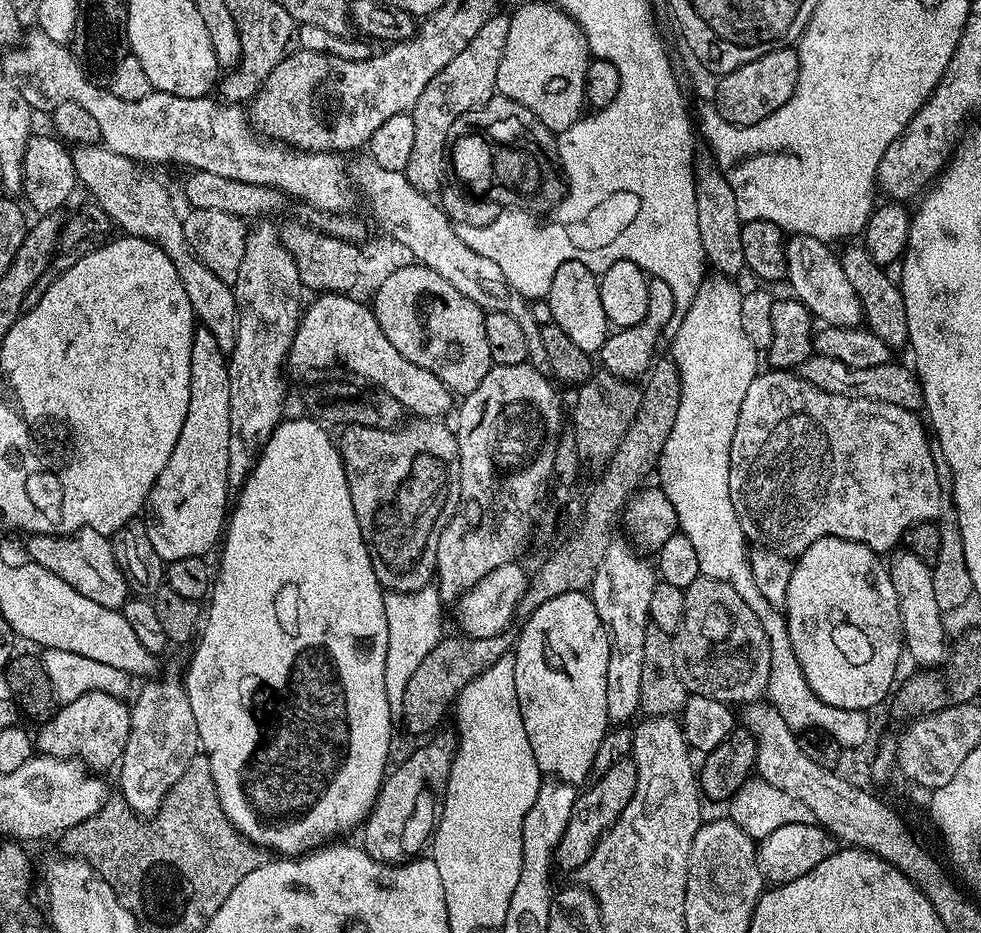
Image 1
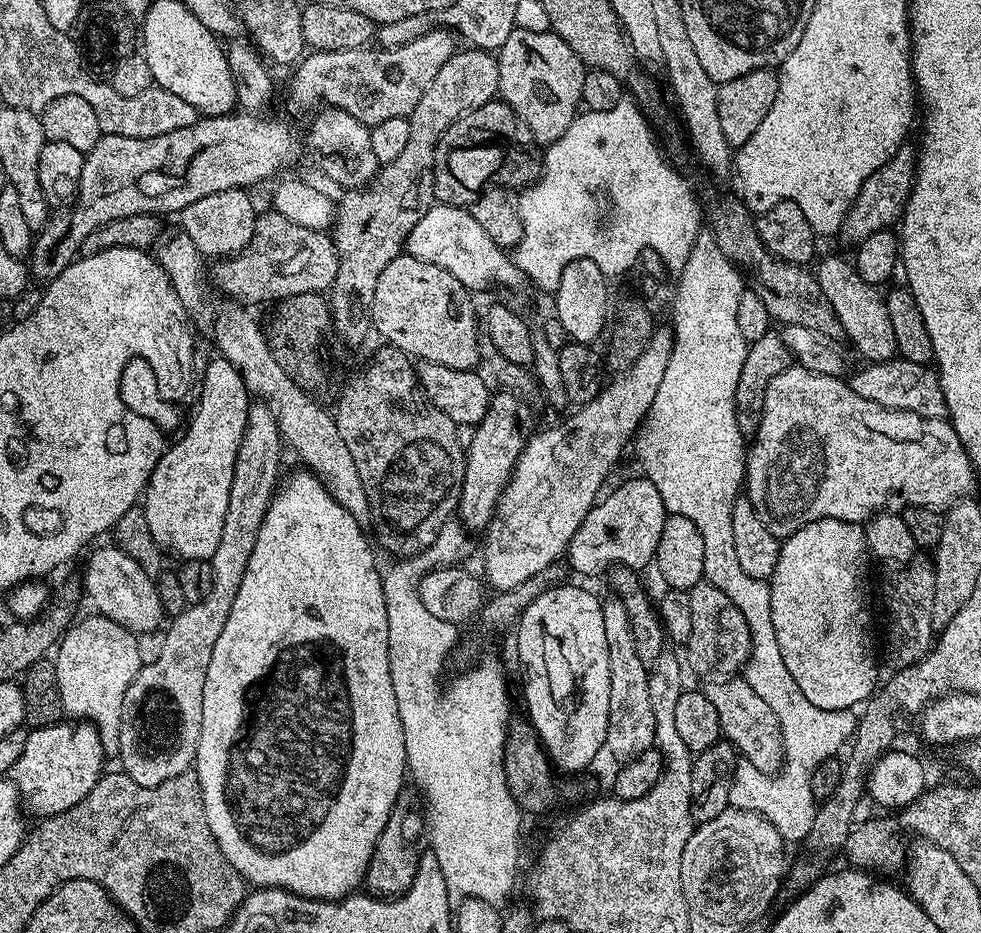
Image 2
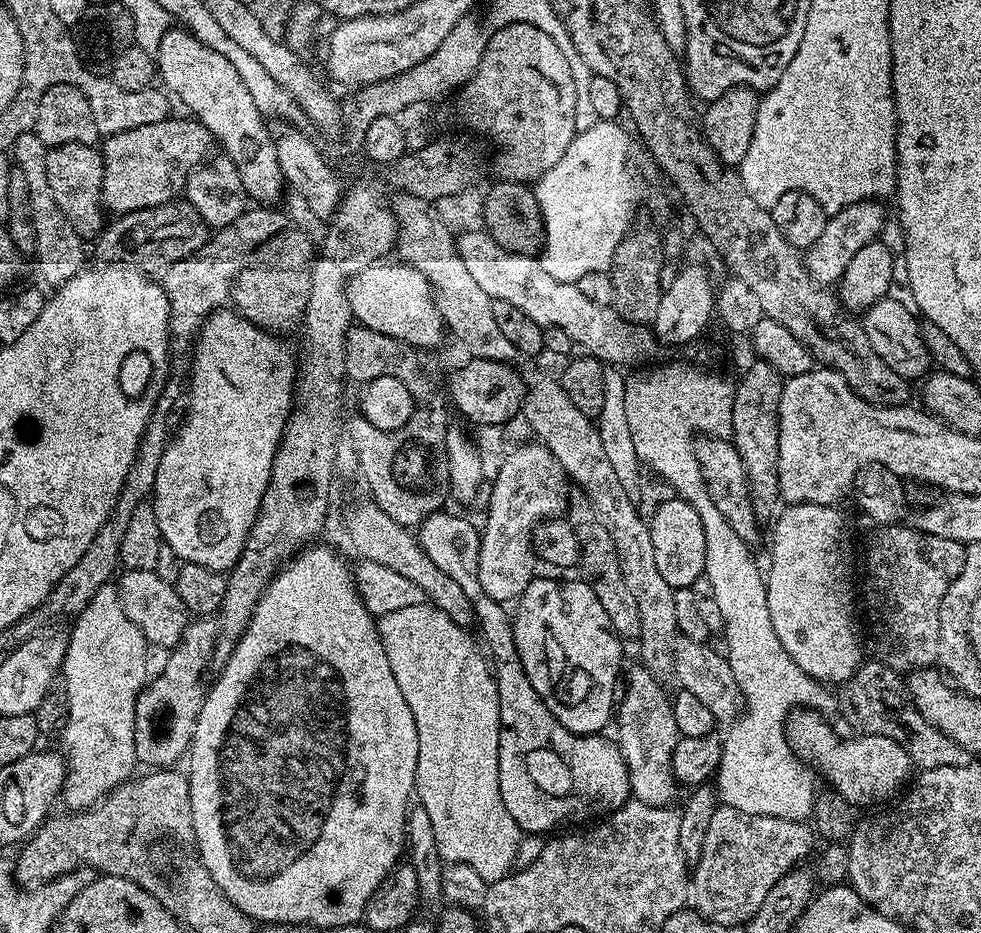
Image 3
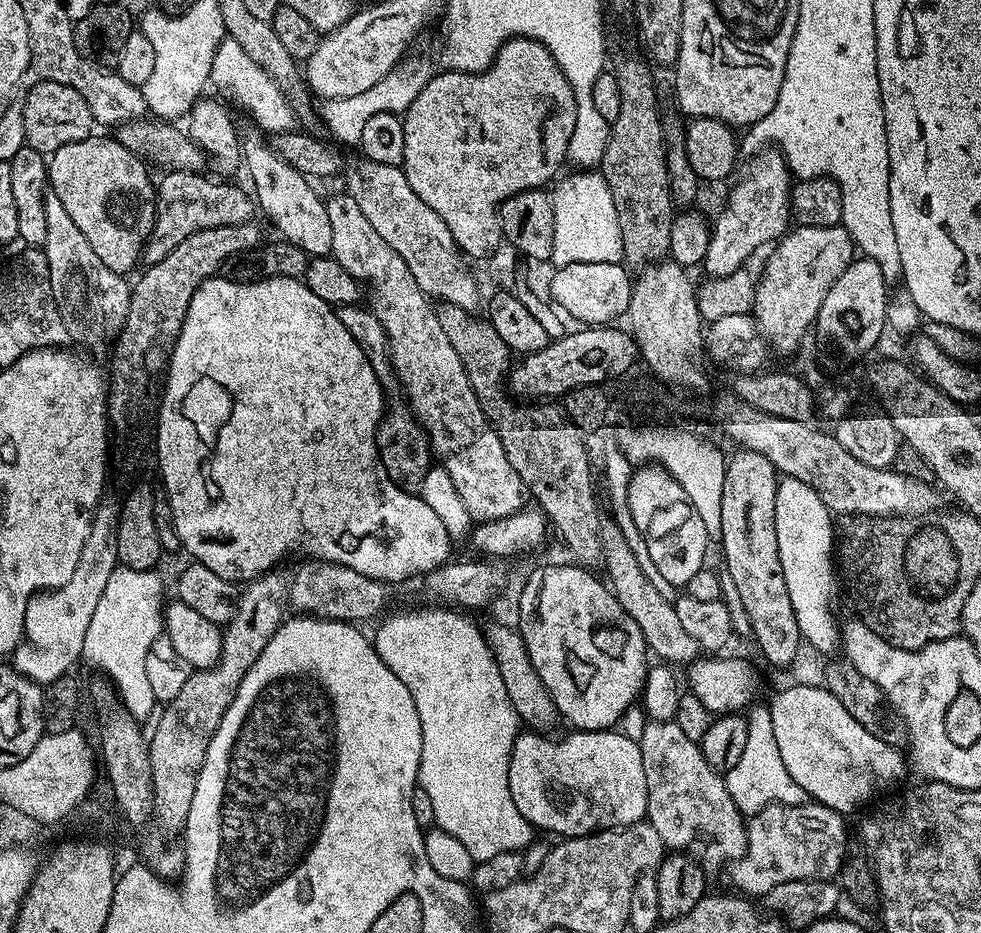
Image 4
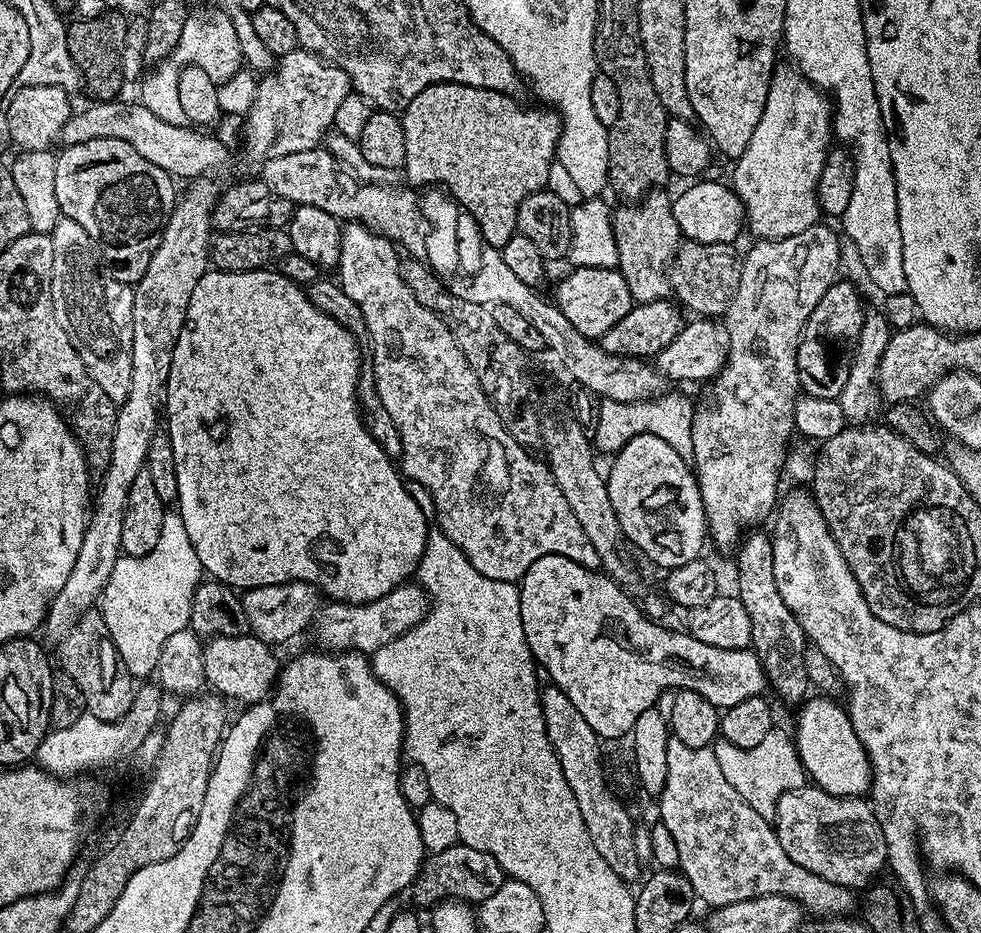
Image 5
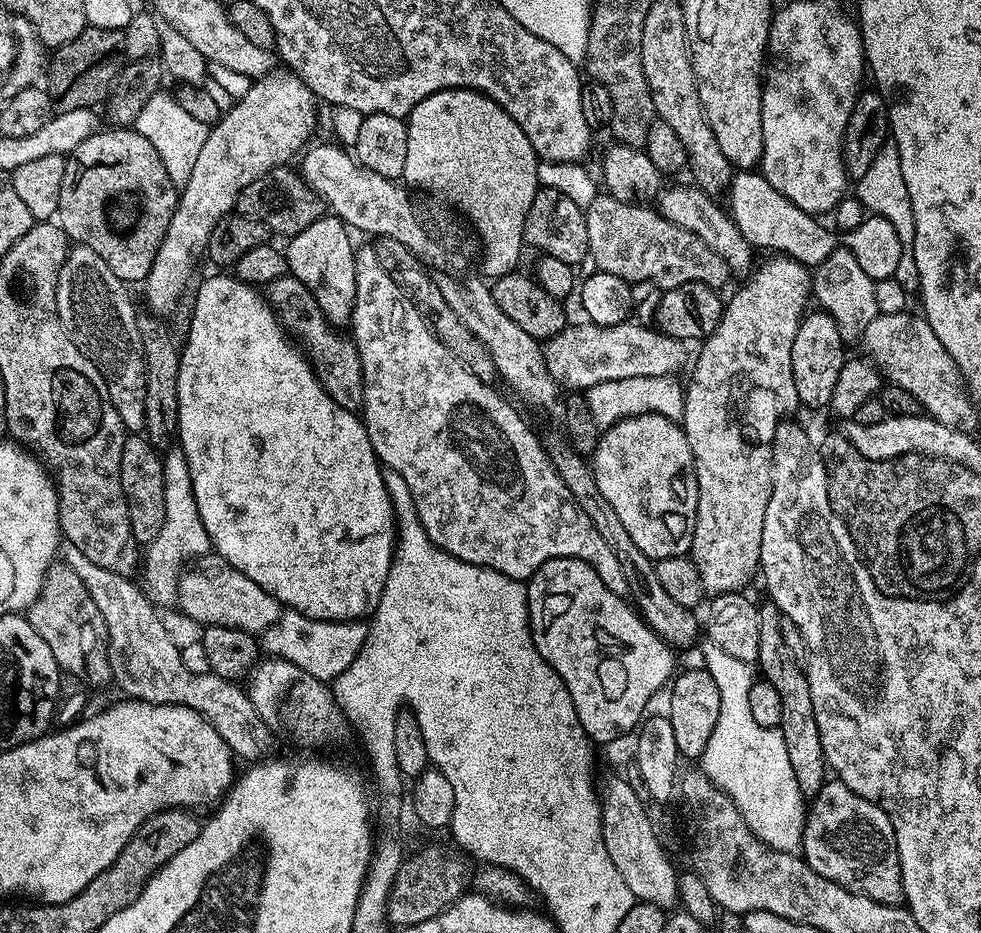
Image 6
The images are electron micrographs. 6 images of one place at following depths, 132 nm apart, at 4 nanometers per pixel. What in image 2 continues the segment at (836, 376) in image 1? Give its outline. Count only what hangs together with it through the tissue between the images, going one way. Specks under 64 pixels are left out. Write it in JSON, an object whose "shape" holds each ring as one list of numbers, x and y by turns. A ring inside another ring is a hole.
{"shape":[[893,358,883,360,877,364,868,362,850,377,854,394,858,398,866,398,870,402,878,402,878,406,886,406,890,410,913,412,919,416,934,416,937,418,945,415,944,391,933,369,926,364,910,362]]}

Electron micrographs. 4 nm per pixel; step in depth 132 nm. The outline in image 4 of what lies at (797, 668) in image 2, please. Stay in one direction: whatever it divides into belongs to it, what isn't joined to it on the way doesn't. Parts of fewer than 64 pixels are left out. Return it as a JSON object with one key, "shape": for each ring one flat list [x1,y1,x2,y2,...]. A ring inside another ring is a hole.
{"shape":[[783,477,777,483,774,494,774,530,778,530,778,558,782,562,782,578,786,580,786,594,790,596,790,606,794,608,794,618,798,620,803,643,808,644,816,652,832,652,841,647,841,625,836,624,836,616,832,613,832,595,838,584,838,568,834,563,834,524,833,513,814,494,806,482,798,482,798,478]]}

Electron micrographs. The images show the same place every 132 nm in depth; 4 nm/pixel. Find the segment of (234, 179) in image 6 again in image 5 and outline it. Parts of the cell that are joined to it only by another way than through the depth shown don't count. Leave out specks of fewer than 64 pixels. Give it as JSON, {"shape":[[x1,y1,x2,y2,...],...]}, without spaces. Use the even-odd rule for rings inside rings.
{"shape":[[296,47,290,54,279,57,271,74,259,81,252,108,242,120,242,140,248,156,256,162,279,158,286,154,321,147,329,130,335,125,338,106,352,92,352,82,338,66,329,64,320,56],[197,178,187,185,188,188,179,193,176,209,170,214,170,218,166,222,166,226,162,230,162,238,158,242,158,250,154,250,154,258,150,258,150,266,146,266,146,274,142,274,142,278,134,285,134,310,132,317,134,318,134,350,132,351,133,366,130,370,130,394,128,400,122,402,116,409,116,425,114,426,114,434,112,435,112,445,110,446,110,458,108,463,102,469,104,477,100,480,100,489,95,489,94,499,90,504,90,515,86,520,84,537,82,538,82,547,78,549,78,558,74,562,74,570,70,570,70,578,66,578,66,586,62,586,62,590,58,590,58,594,53,600,48,603,48,610,42,625,43,631,48,631,53,638,59,638,67,634,70,629,75,626,82,618,84,612,89,611,99,601,100,595,104,592,106,582,110,578,110,570,114,570,114,562,118,562,122,558,120,551,120,543,122,542,122,518,126,514,126,494,130,494,130,485,134,482,134,478,138,478,140,472,145,471,148,462,148,451,150,450,150,438,154,438,154,434,158,431,159,422,162,420,162,405,168,387,168,379,170,378,170,362,174,358,174,346,178,342,178,334,182,334,182,326,186,322,186,310,190,306,190,294,194,294,194,286,198,286,198,278,202,278,204,273,210,268,210,245,214,235,214,227,212,214,215,210,215,204,218,197,218,187,212,178]]}

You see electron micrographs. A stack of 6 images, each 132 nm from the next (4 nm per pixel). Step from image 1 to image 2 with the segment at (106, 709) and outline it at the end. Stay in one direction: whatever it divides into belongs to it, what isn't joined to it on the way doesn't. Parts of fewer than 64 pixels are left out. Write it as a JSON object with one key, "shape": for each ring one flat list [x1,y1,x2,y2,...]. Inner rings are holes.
{"shape":[[61,722,28,732,10,779,16,786,23,807,36,818,57,816,70,806,78,806,106,771,106,753,99,730,91,722]]}

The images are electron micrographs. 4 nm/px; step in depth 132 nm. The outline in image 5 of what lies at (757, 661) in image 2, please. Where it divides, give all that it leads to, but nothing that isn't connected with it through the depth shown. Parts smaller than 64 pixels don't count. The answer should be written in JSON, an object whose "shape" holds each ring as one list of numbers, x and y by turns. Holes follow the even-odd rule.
{"shape":[[773,732,754,748,739,748,720,738,715,741,714,751,726,782,734,786,738,794,763,816,775,817,776,803,783,792,805,787,806,773,791,735,782,736,779,732]]}

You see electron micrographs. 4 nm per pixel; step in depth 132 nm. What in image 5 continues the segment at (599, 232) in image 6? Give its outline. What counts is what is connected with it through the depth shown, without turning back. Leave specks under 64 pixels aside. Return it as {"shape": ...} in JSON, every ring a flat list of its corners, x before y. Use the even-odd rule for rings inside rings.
{"shape":[[681,243,670,269,671,287,674,289,675,299,689,313,692,311,692,314,700,318,720,318,728,311,744,269,741,253,736,253,735,250,731,244]]}

